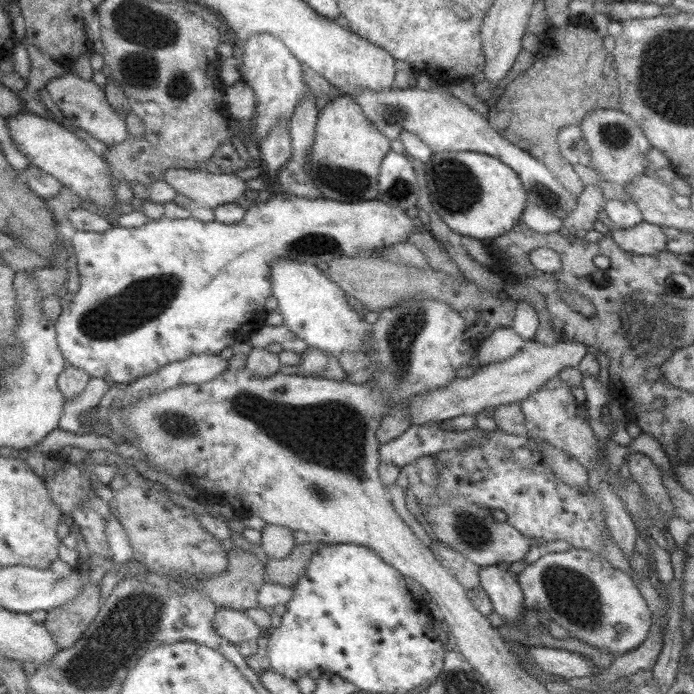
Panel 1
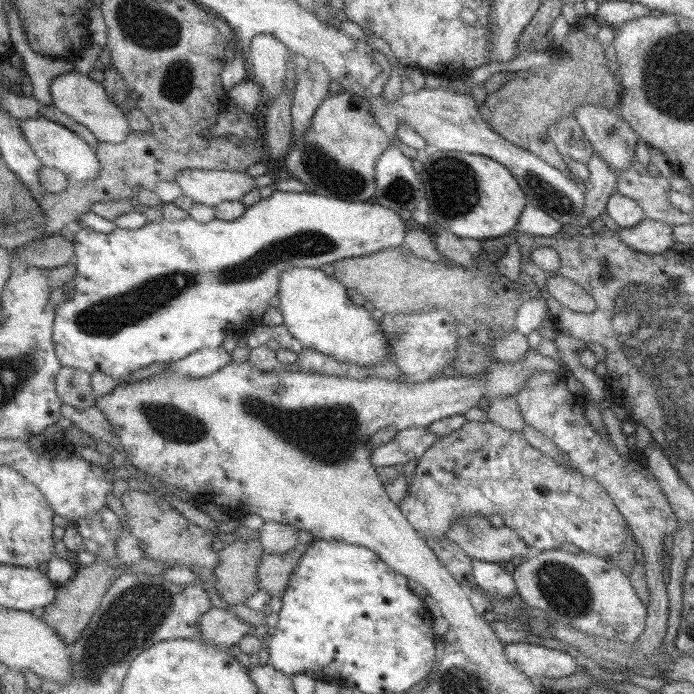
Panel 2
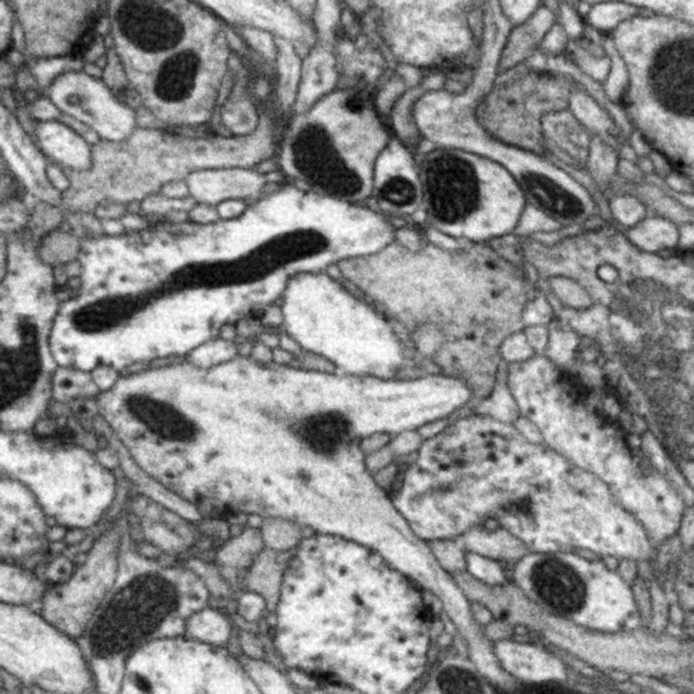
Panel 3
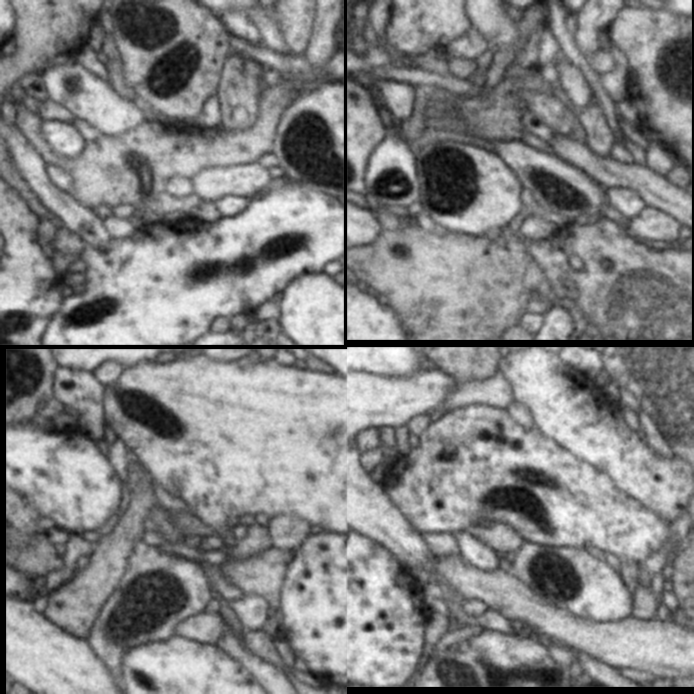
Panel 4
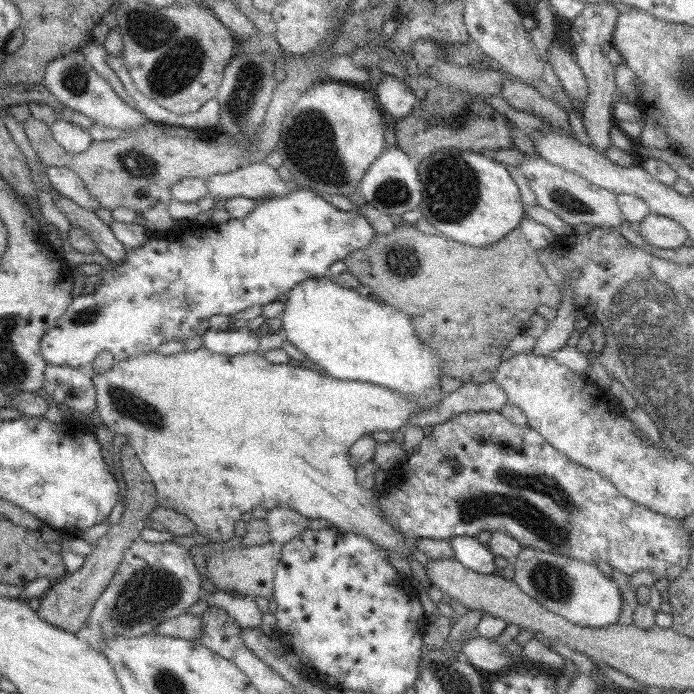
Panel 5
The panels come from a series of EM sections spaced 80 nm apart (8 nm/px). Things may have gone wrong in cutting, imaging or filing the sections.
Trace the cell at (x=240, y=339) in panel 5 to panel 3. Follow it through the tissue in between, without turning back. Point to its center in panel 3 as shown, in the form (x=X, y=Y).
(x=209, y=354)

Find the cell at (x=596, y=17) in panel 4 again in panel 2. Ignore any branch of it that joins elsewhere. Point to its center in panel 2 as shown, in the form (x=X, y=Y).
(x=613, y=12)

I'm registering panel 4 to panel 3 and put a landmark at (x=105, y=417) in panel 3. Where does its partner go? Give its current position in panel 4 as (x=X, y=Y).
(x=111, y=418)

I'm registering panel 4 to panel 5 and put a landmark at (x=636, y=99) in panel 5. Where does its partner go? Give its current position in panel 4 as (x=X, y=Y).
(x=634, y=91)

